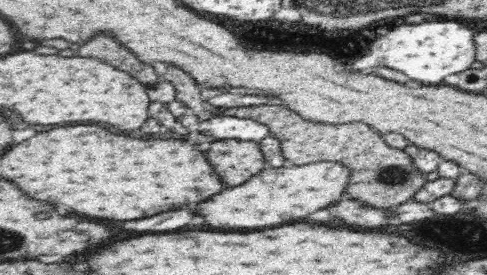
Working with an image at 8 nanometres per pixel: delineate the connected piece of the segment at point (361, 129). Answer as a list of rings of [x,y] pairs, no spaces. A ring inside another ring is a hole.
[[[277,103],[261,104],[244,108],[224,109],[223,115],[240,117],[257,121],[269,128],[269,136],[279,140],[279,150],[283,158],[291,161],[293,166],[301,166],[317,161],[339,161],[349,167],[351,179],[347,195],[365,205],[377,209],[389,209],[411,200],[411,195],[419,191],[425,181],[425,175],[417,172],[403,151],[395,151],[385,141],[375,135],[365,123],[307,123],[289,109],[283,109]]]

